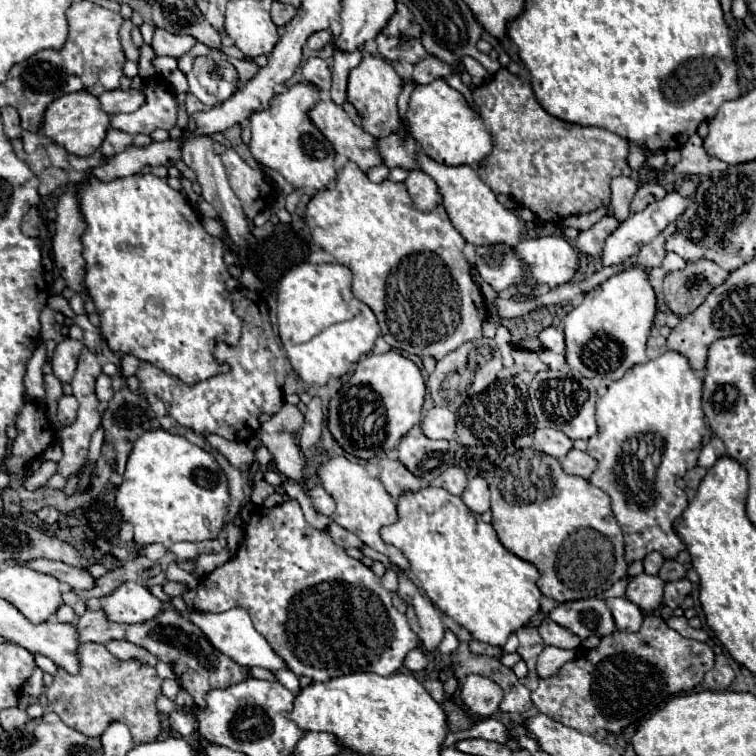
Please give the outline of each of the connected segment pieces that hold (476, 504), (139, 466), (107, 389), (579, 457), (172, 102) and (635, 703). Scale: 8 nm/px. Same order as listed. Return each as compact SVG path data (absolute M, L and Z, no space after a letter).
M474 477L468 481L462 493L462 501L466 503L466 507L470 507L478 515L484 511L490 511L490 493L484 477Z
M164 429L146 431L136 443L128 457L126 473L122 485L116 493L116 507L120 509L124 521L134 527L134 541L138 545L162 543L170 549L178 541L206 541L220 535L224 527L224 517L228 511L228 483L224 471L214 461L212 453L192 445L186 437L170 435Z
M100 375L96 379L96 395L100 401L110 401L112 395L114 395L114 389L112 389L112 379L108 375Z
M570 449L568 455L560 463L562 463L564 473L578 475L578 477L584 477L584 479L588 479L590 473L596 469L596 459L590 457L588 453L584 453L584 451L578 451L578 449Z
M156 77L142 87L142 93L146 97L144 105L132 113L112 115L110 127L130 135L138 135L138 133L148 135L154 127L162 127L170 131L176 123L178 107L172 91L168 89L168 83L162 77Z
M646 615L640 631L614 631L612 635L602 637L596 649L562 665L556 675L548 679L538 679L538 687L532 691L532 703L538 707L540 713L580 733L594 733L598 729L620 733L626 725L636 723L642 717L658 711L662 707L658 703L666 701L670 695L694 689L698 683L702 683L704 673L710 671L712 665L714 651L706 643L682 637L680 633L670 629L658 615Z

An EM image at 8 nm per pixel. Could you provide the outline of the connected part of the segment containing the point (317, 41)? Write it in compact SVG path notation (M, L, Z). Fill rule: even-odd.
M318 31L318 33L314 33L310 39L308 39L308 47L310 49L314 49L314 51L320 51L320 49L324 49L326 45L328 45L328 41L330 41L330 33L328 31Z

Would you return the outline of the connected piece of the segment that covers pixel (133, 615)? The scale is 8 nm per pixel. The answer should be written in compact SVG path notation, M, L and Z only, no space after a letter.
M126 581L110 595L100 597L100 609L108 621L144 623L160 613L162 603L148 591L148 587Z

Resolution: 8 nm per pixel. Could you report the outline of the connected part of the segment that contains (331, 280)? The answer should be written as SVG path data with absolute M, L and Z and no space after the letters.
M309 261L296 265L296 269L290 269L280 281L278 287L280 339L292 369L308 385L326 385L330 379L338 379L346 375L350 365L354 365L362 355L366 355L374 347L376 337L380 335L380 325L376 321L376 315L368 305L364 305L354 297L350 283L352 283L352 273L348 267L340 263L312 265Z

